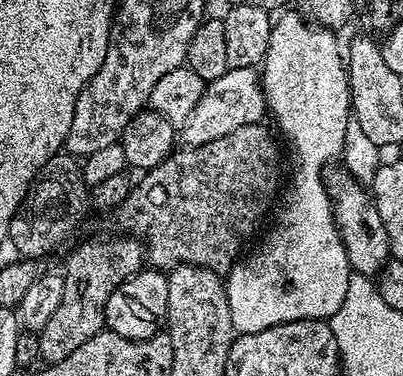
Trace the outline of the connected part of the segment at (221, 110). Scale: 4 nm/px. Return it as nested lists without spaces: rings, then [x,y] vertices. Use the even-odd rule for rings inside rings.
[[[255,68],[228,69],[222,79],[214,79],[204,86],[204,94],[198,99],[194,111],[186,119],[184,125],[179,126],[178,137],[185,146],[201,145],[210,143],[210,139],[222,139],[222,135],[230,135],[230,131],[238,131],[238,127],[246,127],[263,122],[266,117],[266,102],[262,92],[261,82]]]

